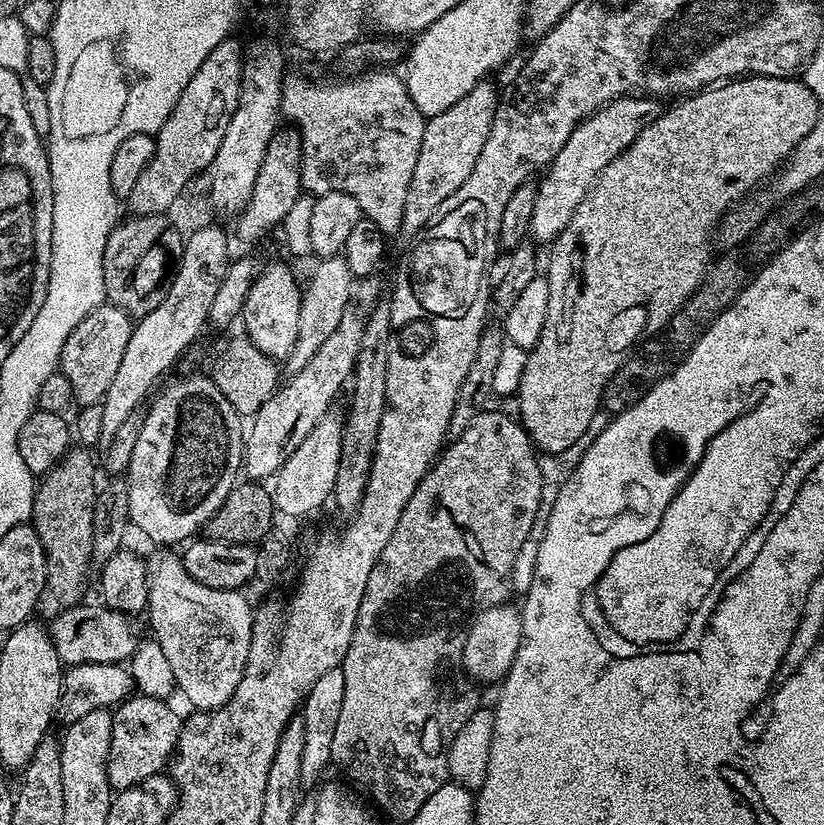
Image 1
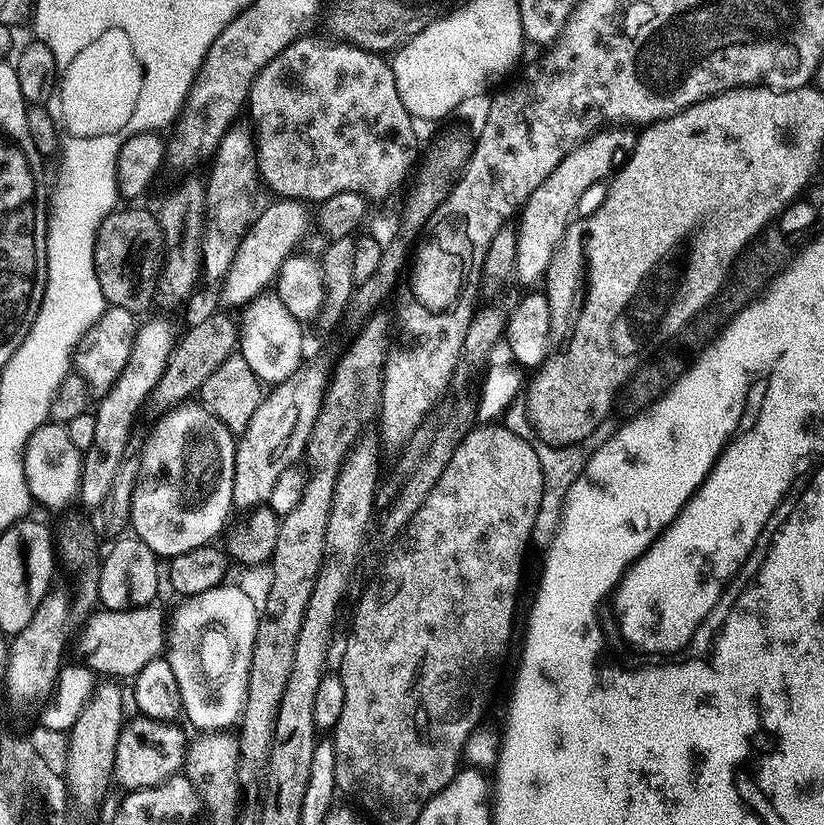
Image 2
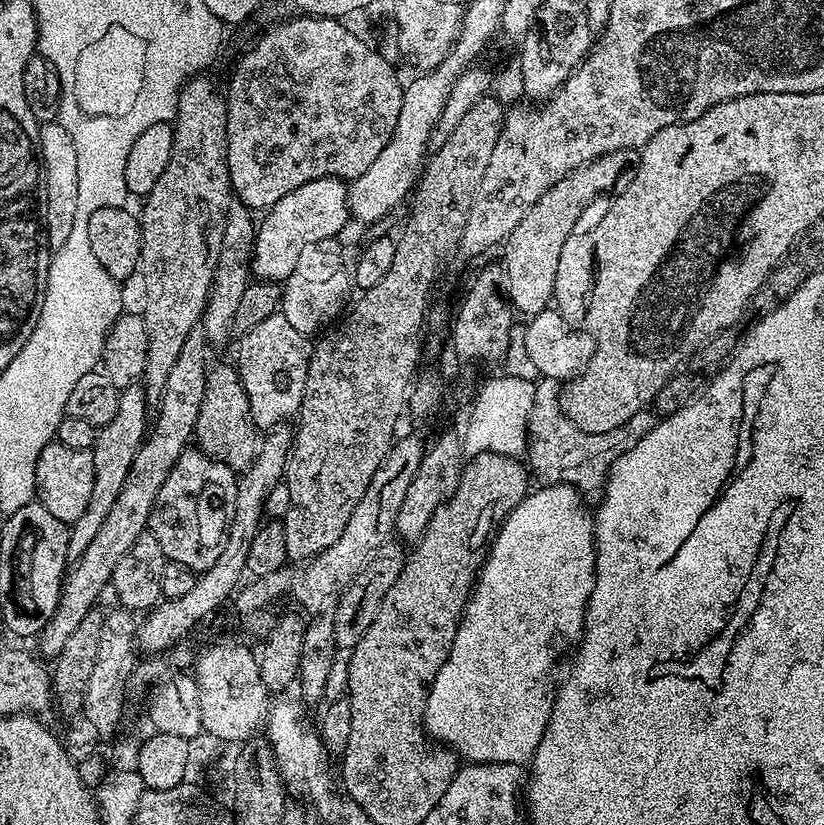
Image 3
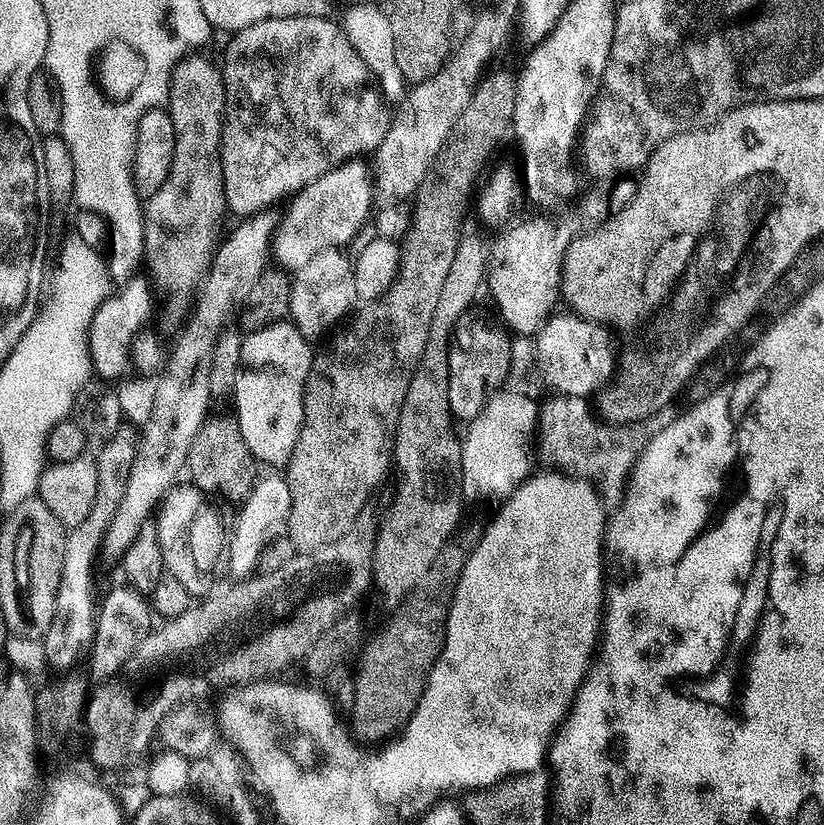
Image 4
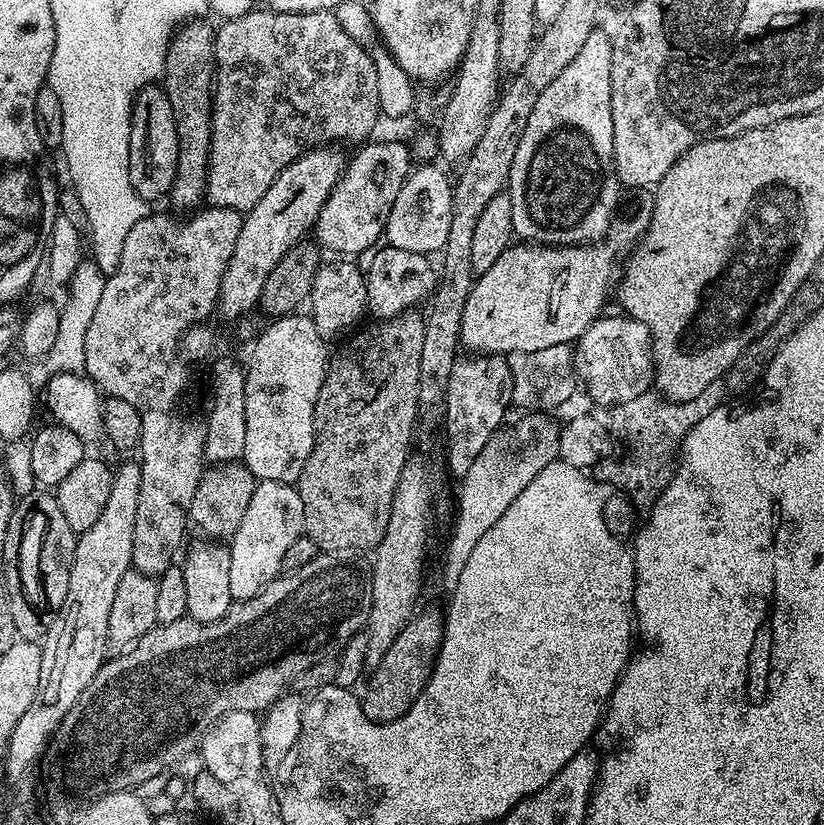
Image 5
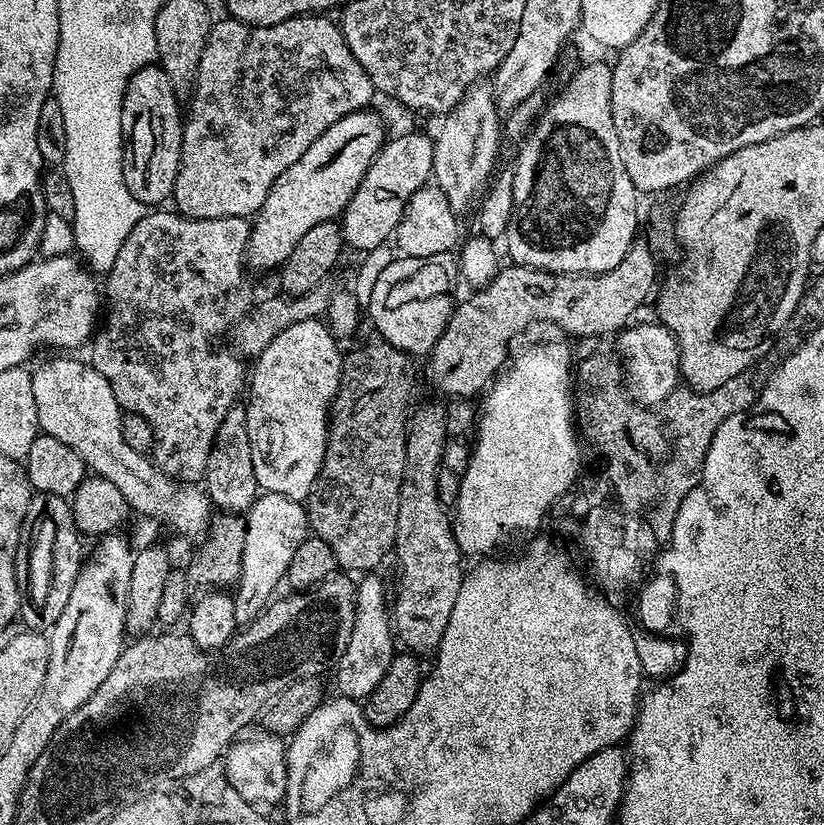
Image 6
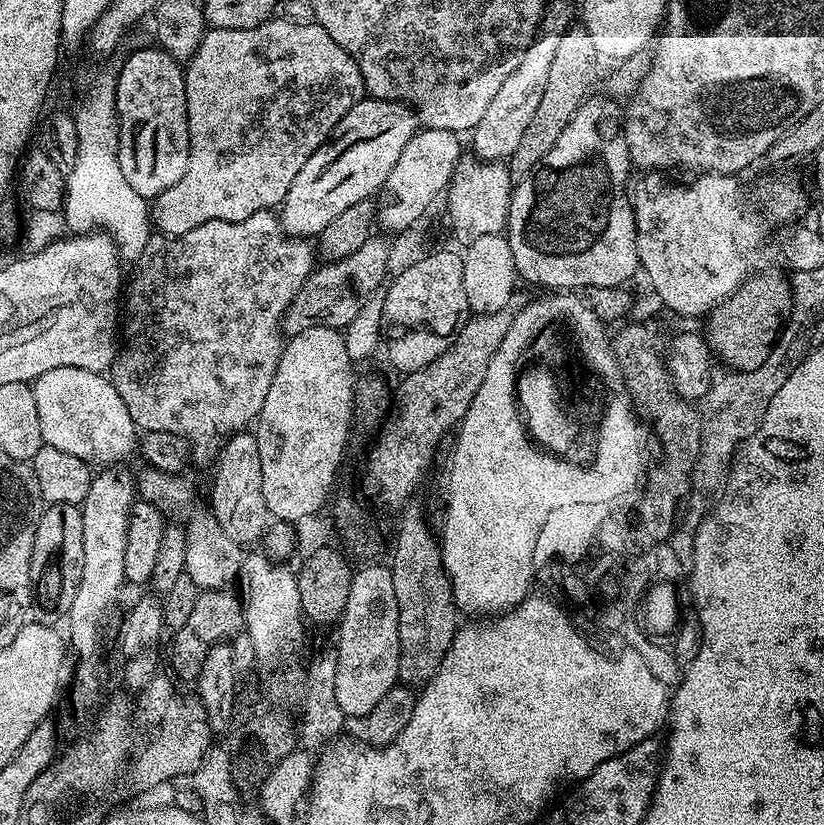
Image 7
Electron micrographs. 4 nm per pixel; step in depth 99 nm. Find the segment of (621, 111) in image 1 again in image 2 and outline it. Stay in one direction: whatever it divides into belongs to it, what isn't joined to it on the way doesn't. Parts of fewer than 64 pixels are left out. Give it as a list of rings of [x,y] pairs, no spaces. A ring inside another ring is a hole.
[[[593,135],[574,150],[570,150],[570,154],[566,154],[562,162],[558,162],[558,166],[550,170],[550,178],[546,178],[546,182],[542,182],[542,186],[538,186],[534,194],[530,194],[518,216],[520,226],[515,229],[517,236],[515,279],[520,279],[524,284],[532,284],[539,276],[541,279],[547,273],[552,256],[564,237],[564,231],[577,215],[576,207],[579,206],[580,199],[600,179],[603,181],[613,171],[617,163],[616,151],[619,150],[620,144],[614,137],[604,135]]]

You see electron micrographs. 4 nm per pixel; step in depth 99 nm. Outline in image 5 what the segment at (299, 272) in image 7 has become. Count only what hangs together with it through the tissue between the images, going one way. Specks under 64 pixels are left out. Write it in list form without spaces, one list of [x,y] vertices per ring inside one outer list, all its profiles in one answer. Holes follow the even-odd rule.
[[[211,206],[201,207],[189,216],[192,216],[189,220],[179,220],[176,216],[149,214],[140,219],[130,234],[126,234],[126,242],[122,242],[122,258],[116,271],[104,281],[102,296],[86,329],[85,340],[83,371],[88,379],[101,393],[122,398],[122,402],[130,402],[140,411],[140,489],[138,514],[134,514],[132,568],[157,578],[173,567],[172,551],[180,540],[180,531],[190,524],[184,503],[192,497],[194,490],[198,490],[200,476],[206,467],[205,421],[183,416],[176,405],[188,384],[190,370],[189,365],[179,358],[179,340],[188,327],[207,321],[207,316],[216,312],[222,274],[230,262],[230,254],[234,254],[234,242],[238,242],[238,230],[242,230],[244,221],[241,213]]]

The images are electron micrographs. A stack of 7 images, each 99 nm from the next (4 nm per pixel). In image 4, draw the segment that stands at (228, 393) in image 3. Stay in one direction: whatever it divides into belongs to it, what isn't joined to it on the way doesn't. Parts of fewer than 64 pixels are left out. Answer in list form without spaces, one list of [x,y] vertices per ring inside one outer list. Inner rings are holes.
[[[212,418],[201,426],[200,433],[194,438],[194,446],[190,446],[186,472],[187,475],[192,475],[193,482],[197,484],[193,485],[201,493],[209,497],[221,496],[224,500],[243,502],[250,491],[250,479],[248,480],[250,457],[246,442],[240,436],[239,427],[231,424]]]

